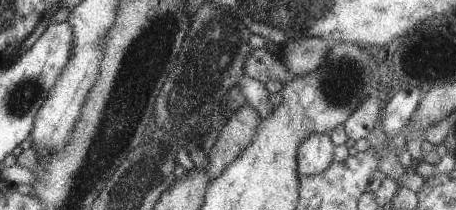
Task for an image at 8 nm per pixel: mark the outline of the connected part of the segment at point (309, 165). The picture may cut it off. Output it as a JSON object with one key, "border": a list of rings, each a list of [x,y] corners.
{"border":[[[311,134],[297,148],[296,172],[299,176],[312,176],[329,167],[333,161],[333,143],[325,134]]]}

